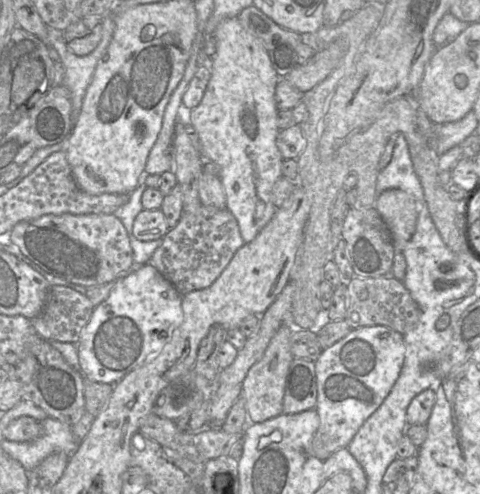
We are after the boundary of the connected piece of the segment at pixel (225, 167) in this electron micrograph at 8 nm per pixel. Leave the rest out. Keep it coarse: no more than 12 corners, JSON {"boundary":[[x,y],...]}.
{"boundary":[[215,31],[188,120],[245,243],[272,219],[283,157],[263,42]]}

